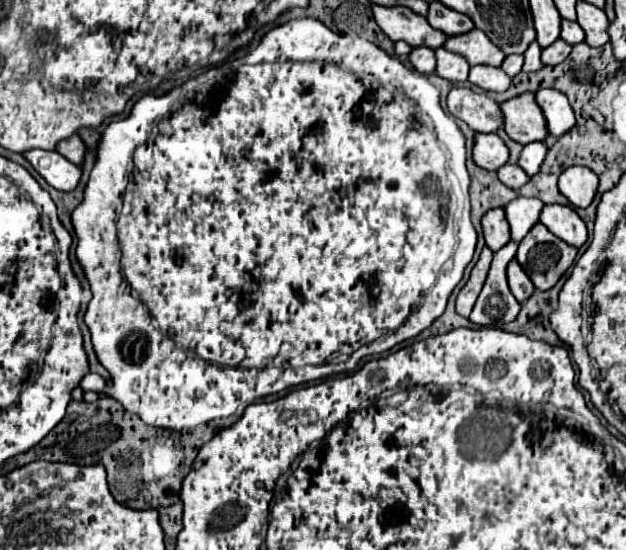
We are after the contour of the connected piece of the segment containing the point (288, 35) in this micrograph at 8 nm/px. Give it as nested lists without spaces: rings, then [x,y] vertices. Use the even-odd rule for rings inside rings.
[[[291,18],[261,36],[259,44],[246,56],[209,68],[167,94],[145,94],[137,100],[127,118],[111,122],[97,142],[97,156],[83,200],[71,212],[73,230],[77,234],[75,256],[83,266],[93,294],[83,318],[93,334],[97,360],[111,374],[111,396],[149,426],[191,430],[215,418],[229,418],[241,404],[249,406],[259,398],[329,374],[352,372],[362,358],[380,356],[429,328],[445,312],[447,300],[461,282],[477,246],[477,232],[467,202],[471,178],[465,168],[465,138],[455,118],[437,116],[441,112],[439,90],[425,74],[403,66],[369,40],[351,34],[335,34],[315,18]],[[122,195],[123,208],[117,230],[117,209]]]

